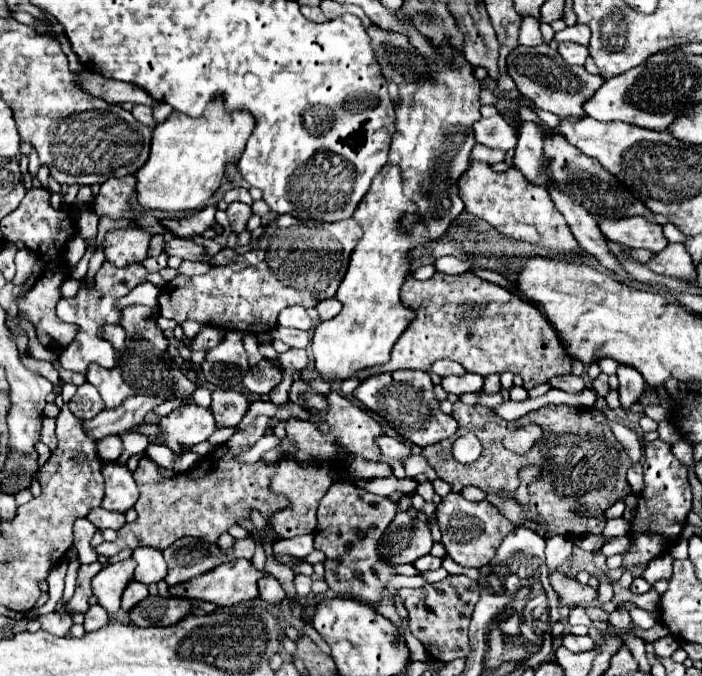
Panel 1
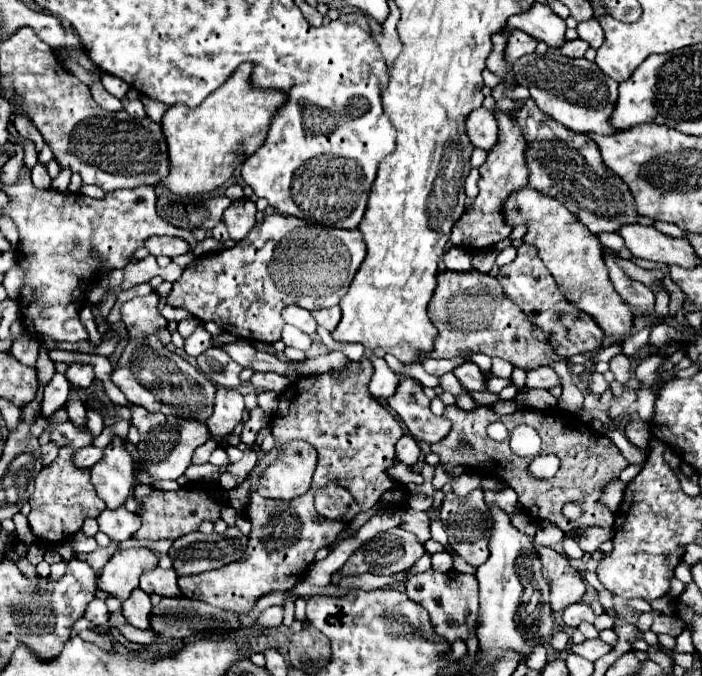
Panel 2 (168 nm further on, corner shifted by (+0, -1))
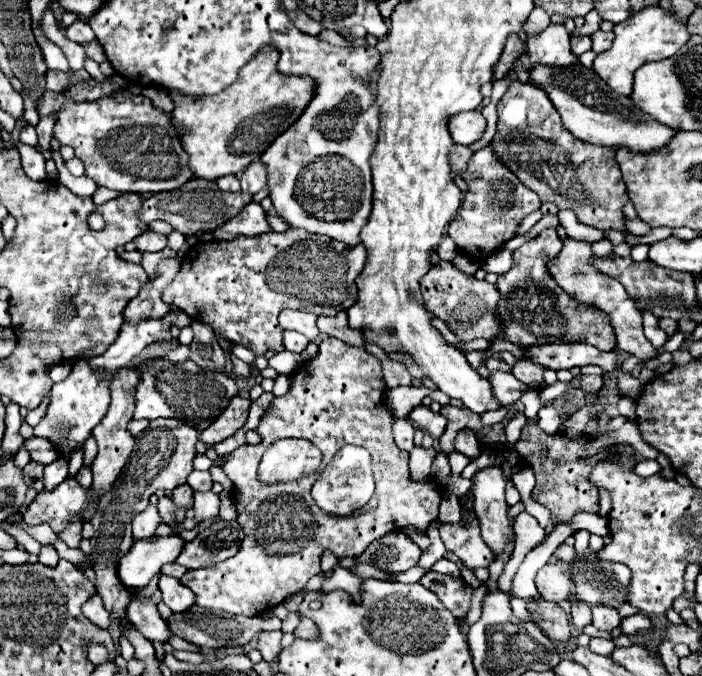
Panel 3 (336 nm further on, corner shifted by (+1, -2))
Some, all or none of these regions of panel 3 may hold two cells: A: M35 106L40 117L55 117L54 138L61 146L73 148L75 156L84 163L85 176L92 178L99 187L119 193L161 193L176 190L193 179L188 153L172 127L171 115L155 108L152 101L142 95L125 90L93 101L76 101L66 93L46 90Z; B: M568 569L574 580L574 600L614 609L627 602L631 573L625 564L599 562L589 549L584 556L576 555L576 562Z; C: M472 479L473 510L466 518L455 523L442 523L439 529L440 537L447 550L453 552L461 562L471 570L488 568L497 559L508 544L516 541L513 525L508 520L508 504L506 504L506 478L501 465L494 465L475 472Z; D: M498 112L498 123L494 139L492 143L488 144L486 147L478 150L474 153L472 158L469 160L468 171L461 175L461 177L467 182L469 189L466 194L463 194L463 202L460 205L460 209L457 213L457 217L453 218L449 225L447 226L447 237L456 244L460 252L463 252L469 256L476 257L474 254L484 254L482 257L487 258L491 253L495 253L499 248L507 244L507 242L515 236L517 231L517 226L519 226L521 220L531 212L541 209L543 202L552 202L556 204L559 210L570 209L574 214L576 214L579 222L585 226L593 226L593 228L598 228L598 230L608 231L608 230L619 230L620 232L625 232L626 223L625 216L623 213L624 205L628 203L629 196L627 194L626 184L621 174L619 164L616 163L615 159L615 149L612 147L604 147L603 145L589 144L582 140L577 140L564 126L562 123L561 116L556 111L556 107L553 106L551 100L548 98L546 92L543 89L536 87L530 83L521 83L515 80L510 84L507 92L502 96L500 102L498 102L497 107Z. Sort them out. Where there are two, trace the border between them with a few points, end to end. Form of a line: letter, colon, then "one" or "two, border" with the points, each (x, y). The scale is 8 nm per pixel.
A: one
B: one
C: two, border (474, 512), (480, 525), (480, 535), (495, 557)
D: two, border (491, 144), (491, 148), (497, 157), (538, 196), (542, 203)

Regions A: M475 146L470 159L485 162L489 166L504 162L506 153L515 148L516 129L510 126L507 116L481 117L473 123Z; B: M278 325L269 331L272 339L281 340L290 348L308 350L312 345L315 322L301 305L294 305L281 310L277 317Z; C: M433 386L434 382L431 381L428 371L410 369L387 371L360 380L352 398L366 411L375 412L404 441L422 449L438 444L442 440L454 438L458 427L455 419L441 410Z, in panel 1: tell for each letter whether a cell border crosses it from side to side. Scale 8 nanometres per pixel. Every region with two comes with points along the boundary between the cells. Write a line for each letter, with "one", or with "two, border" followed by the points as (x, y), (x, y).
A: two, border (476, 143), (498, 148), (505, 153)
B: two, border (278, 325), (295, 327), (312, 332)
C: one

